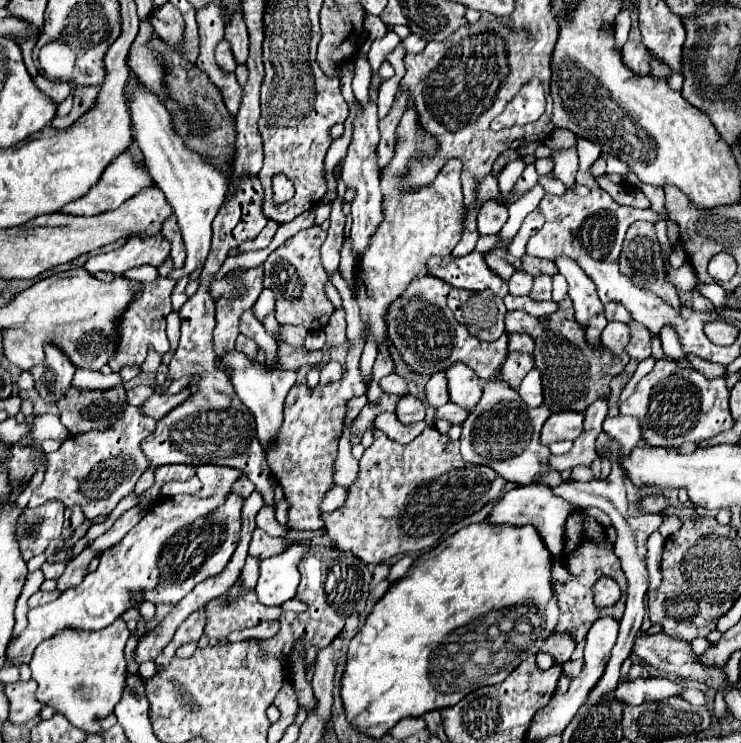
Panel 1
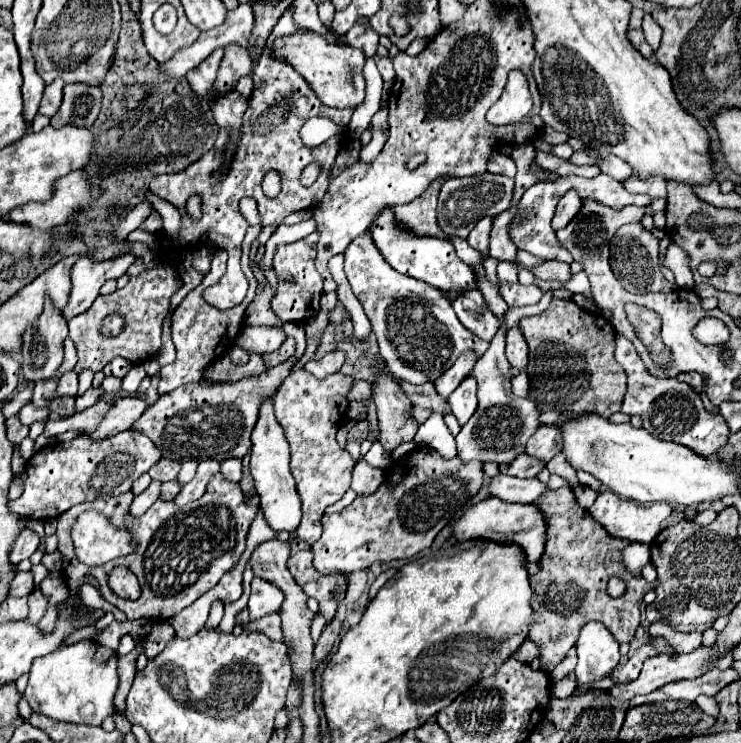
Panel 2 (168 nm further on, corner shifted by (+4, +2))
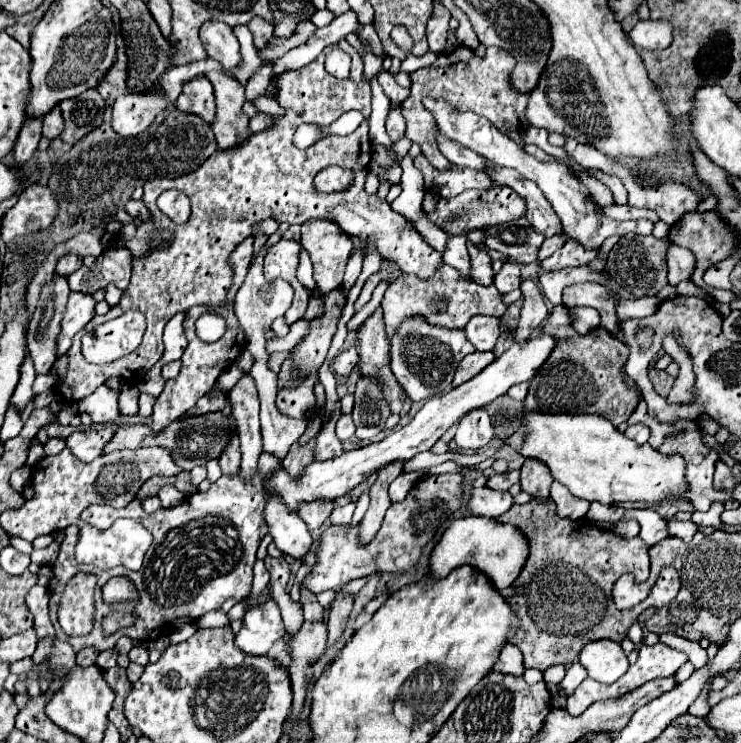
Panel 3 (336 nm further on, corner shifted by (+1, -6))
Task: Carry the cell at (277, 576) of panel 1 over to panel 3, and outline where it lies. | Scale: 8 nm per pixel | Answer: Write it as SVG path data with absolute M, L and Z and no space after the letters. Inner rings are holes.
M267 601L245 613L243 625L235 635L235 647L243 649L247 655L265 655L283 635L281 611L275 601Z

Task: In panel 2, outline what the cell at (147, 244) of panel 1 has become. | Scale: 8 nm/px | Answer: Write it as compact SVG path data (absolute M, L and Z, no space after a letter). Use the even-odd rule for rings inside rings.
M132 253L110 257L106 261L94 261L92 257L80 257L72 267L72 293L64 309L64 319L72 319L84 313L98 297L106 279L118 279L136 261Z

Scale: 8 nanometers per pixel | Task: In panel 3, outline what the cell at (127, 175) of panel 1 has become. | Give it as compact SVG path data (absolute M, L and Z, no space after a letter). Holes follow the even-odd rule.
M29 185L19 195L19 201L3 215L1 237L5 243L9 243L15 237L37 233L51 225L55 213L57 213L55 195L47 187Z

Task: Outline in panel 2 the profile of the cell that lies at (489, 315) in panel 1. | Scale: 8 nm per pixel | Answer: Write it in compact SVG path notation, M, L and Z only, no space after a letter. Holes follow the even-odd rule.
M478 289L458 293L452 299L452 307L466 329L470 329L474 335L478 335L484 341L492 341L496 329L500 327L500 321L492 317L492 311L488 309L484 295Z

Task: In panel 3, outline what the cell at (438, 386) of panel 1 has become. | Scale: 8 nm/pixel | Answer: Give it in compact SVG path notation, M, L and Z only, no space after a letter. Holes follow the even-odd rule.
M487 351L487 353L471 353L467 355L461 363L459 363L459 369L455 371L455 379L453 379L453 387L473 379L477 373L481 373L489 363L495 361L495 353L493 351Z

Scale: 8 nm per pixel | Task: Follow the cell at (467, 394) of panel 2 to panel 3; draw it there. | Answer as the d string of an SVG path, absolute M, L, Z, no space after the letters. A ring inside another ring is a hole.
M475 409L467 413L459 425L455 435L455 445L459 449L481 449L493 439L493 427L485 409Z

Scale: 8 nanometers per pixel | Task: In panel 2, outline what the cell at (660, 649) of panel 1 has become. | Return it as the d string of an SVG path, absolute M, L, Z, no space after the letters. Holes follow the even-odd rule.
M560 487L556 491L546 491L538 501L534 501L534 505L540 507L540 511L544 513L544 519L548 523L548 541L546 541L546 551L540 559L540 573L530 577L532 589L534 589L534 597L532 597L532 607L534 607L534 619L536 623L530 629L530 639L534 643L540 645L540 663L542 669L546 669L548 673L566 657L566 653L576 645L578 633L580 629L588 623L588 621L600 621L604 623L612 635L616 637L618 643L632 643L636 639L636 629L640 625L640 603L646 591L654 589L656 583L646 583L642 577L630 577L630 573L624 569L622 565L622 549L626 547L628 541L624 539L616 539L612 537L588 511L584 511L576 499L570 487ZM618 575L624 583L626 583L626 593L622 597L610 597L606 593L606 585L610 581L610 577Z

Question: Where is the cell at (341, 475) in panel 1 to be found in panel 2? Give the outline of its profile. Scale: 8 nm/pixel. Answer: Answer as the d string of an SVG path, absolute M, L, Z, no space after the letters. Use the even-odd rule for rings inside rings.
M360 461L354 465L352 471L352 489L358 495L368 495L378 489L378 485L384 481L384 471L370 467L366 461Z

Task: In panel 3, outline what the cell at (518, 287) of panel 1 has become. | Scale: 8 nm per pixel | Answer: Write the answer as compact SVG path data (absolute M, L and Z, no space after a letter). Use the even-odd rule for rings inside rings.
M507 261L501 271L495 275L495 283L493 283L499 293L509 293L513 289L519 289L521 285L521 271L519 271L519 265L513 263L513 261Z

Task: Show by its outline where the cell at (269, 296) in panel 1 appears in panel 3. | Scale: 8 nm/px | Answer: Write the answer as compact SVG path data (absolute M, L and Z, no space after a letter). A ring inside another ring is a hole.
M302 248L300 253L301 263L299 263L299 269L297 269L297 277L299 277L299 281L303 283L303 287L311 293L311 299L315 299L315 297L319 297L321 293L319 293L319 287L315 285L315 279L313 279L313 266L310 260L310 257Z

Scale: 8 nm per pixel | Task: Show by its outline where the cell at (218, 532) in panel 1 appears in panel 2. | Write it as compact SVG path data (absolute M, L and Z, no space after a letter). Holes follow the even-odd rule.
M216 473L210 479L206 493L198 501L188 503L184 507L174 505L172 501L156 501L140 519L132 519L128 517L128 507L132 499L134 499L134 493L126 491L118 497L76 505L56 518L57 531L55 533L58 539L58 551L64 555L62 573L64 573L66 585L70 587L70 595L78 593L80 585L84 583L84 575L90 573L100 583L100 595L112 605L116 605L120 611L124 611L130 621L140 619L140 617L170 619L176 613L180 613L184 607L194 603L208 589L212 589L220 581L220 577L242 555L248 527L258 509L258 503L256 501L246 503L240 485L226 481L222 473ZM88 509L96 509L98 513L108 517L114 525L129 529L138 543L136 551L100 567L88 567L80 563L74 555L71 531L78 515ZM120 565L130 569L136 577L140 577L140 587L142 587L140 599L136 601L122 599L108 587L108 577L112 569Z

